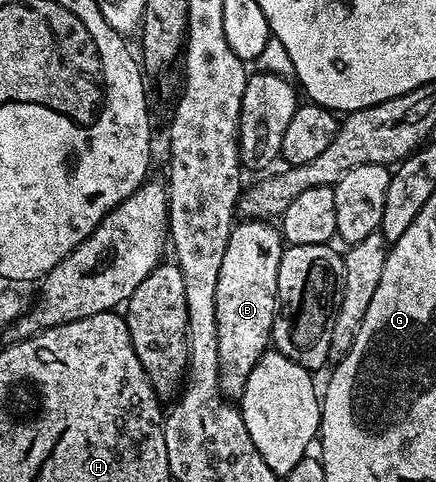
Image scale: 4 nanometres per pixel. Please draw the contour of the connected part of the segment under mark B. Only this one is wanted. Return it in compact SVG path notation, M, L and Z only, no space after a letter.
M241 219L234 224L231 235L227 239L227 251L223 251L223 263L219 267L219 284L215 286L215 331L219 335L219 383L221 384L221 392L230 399L240 399L244 394L244 388L247 387L248 376L254 370L256 363L265 351L270 348L271 338L273 336L273 324L279 312L279 302L277 292L279 291L279 263L281 256L286 251L283 244L280 228L276 224L270 223L265 219Z

